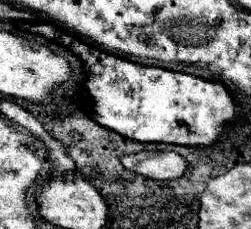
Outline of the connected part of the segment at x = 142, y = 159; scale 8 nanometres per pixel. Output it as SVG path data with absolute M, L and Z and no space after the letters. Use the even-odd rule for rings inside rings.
M174 151L130 153L130 155L122 155L120 163L132 173L138 173L146 179L156 179L156 181L178 179L188 169L186 159L182 159L182 155Z

